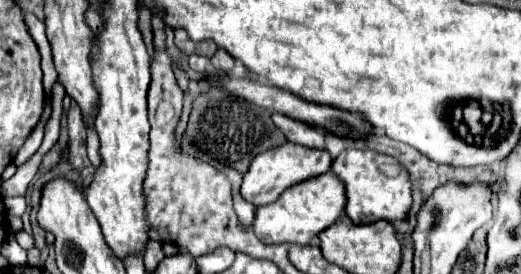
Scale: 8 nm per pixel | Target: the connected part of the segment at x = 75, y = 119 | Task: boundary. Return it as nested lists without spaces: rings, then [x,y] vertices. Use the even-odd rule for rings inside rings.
[[[76,101],[70,103],[68,131],[70,131],[70,165],[80,173],[82,185],[88,187],[88,183],[92,181],[94,165],[90,163],[90,159],[86,155],[86,129],[84,129],[84,121],[82,121],[82,111],[76,105]]]

